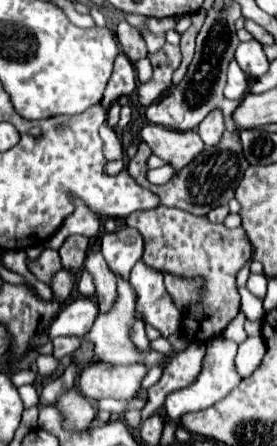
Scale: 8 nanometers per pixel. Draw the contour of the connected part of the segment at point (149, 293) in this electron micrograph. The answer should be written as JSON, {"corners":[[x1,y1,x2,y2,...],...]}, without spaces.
{"corners":[[142,260,132,268,130,284,138,296,138,308,142,308,142,316,146,316,146,324,158,328,164,338,178,332,178,322,182,314,176,310,170,294,164,288,162,272,146,266]]}

